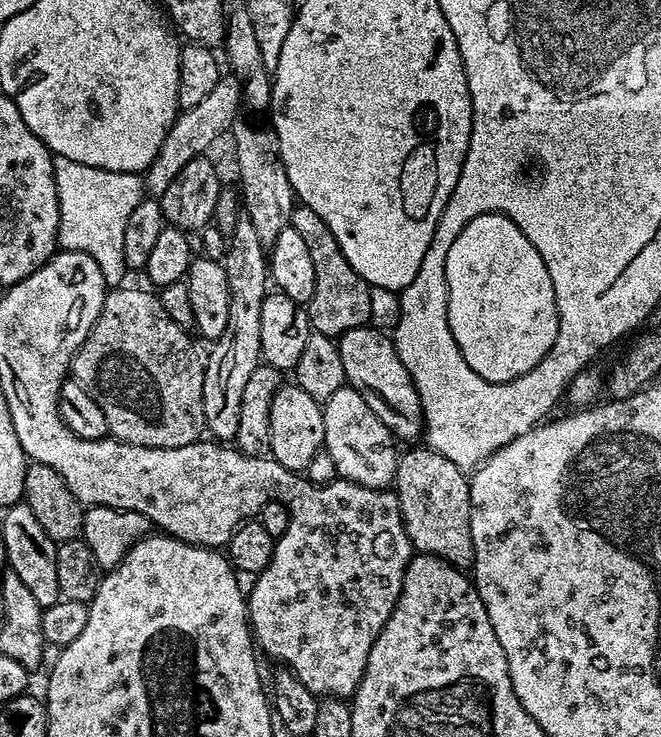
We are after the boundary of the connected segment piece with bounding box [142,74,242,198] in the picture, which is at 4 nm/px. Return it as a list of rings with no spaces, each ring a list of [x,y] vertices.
[[[221,75],[218,86],[210,90],[210,94],[198,106],[190,106],[183,109],[177,115],[176,121],[170,126],[166,134],[166,142],[162,142],[162,150],[154,158],[154,162],[143,173],[142,179],[146,185],[146,192],[149,197],[159,198],[166,194],[166,186],[182,174],[184,167],[192,161],[195,156],[205,155],[208,147],[227,133],[232,125],[236,123],[237,116],[242,112],[242,85],[235,75]]]

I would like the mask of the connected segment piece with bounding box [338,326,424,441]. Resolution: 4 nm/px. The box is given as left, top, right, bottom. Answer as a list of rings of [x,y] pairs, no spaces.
[[[371,326],[346,330],[346,334],[338,337],[342,354],[342,370],[347,387],[358,390],[366,406],[382,418],[382,422],[401,441],[419,437],[424,431],[424,411],[422,402],[412,384],[406,366],[402,366],[402,358],[398,358],[398,350],[387,331]]]

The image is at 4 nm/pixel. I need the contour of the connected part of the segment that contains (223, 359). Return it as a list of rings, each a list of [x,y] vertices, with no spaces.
[[[247,214],[241,215],[238,226],[234,226],[234,234],[227,237],[222,263],[230,290],[230,314],[226,317],[226,330],[215,341],[213,348],[216,349],[206,356],[202,406],[207,431],[213,432],[211,435],[217,441],[232,442],[238,434],[238,416],[242,414],[242,393],[246,391],[246,381],[262,363],[262,302],[270,291],[268,252]]]

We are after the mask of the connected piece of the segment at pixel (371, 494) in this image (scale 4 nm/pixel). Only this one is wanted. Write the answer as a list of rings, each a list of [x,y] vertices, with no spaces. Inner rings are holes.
[[[284,474],[284,489],[281,491],[279,501],[287,507],[288,525],[283,534],[275,537],[268,565],[253,579],[256,581],[252,584],[252,592],[250,588],[246,596],[248,622],[252,635],[263,655],[265,652],[268,656],[277,656],[284,663],[281,665],[286,666],[287,671],[293,672],[302,682],[302,686],[306,686],[306,690],[313,692],[317,698],[350,698],[356,692],[358,682],[362,682],[362,674],[366,670],[366,658],[370,654],[370,646],[374,646],[382,626],[386,626],[386,622],[398,602],[404,581],[404,571],[408,569],[408,564],[414,555],[412,543],[402,522],[400,503],[395,491],[388,488],[367,488],[339,478],[330,481],[329,484],[312,484],[300,474]],[[363,544],[372,548],[372,552],[366,553],[365,556],[360,553],[360,547]]]

